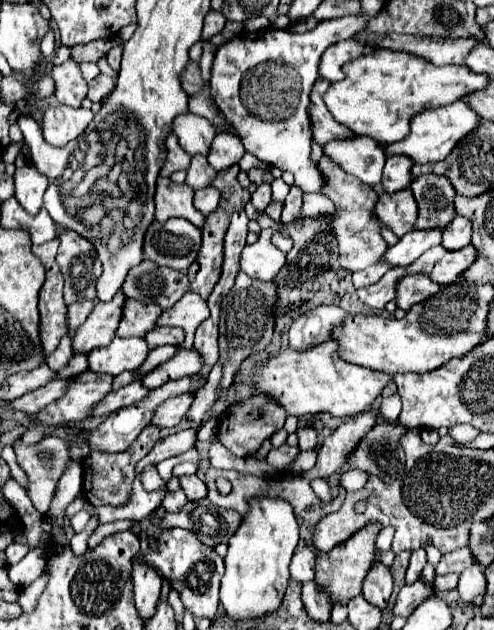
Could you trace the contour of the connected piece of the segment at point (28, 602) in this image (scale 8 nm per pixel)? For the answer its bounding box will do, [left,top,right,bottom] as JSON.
[17,571,47,613]

